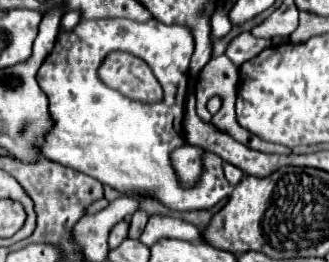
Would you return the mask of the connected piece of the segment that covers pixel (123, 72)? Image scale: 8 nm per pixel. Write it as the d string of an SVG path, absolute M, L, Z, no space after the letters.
M110 53L100 67L100 79L108 87L136 101L154 103L162 99L160 83L150 67L130 53Z

